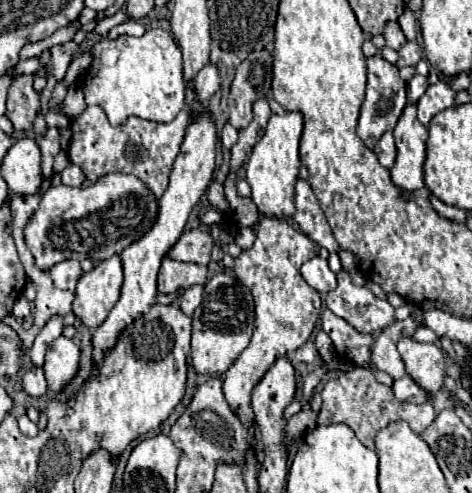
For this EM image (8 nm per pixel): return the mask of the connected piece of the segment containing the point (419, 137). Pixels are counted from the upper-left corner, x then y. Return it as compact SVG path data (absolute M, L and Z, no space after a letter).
M405 107L399 117L397 127L393 129L397 145L397 161L391 169L391 179L403 191L423 189L423 163L425 163L425 143L427 127L417 119L415 107Z

